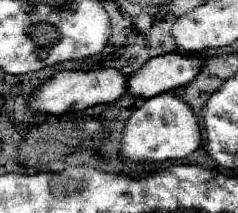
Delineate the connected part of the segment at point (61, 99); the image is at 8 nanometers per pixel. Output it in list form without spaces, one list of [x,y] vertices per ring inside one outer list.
[[[97,68],[87,72],[71,70],[71,72],[53,74],[29,100],[29,106],[39,112],[65,114],[65,112],[79,112],[103,102],[115,102],[125,94],[127,94],[127,76],[121,70],[115,70],[115,68]]]

